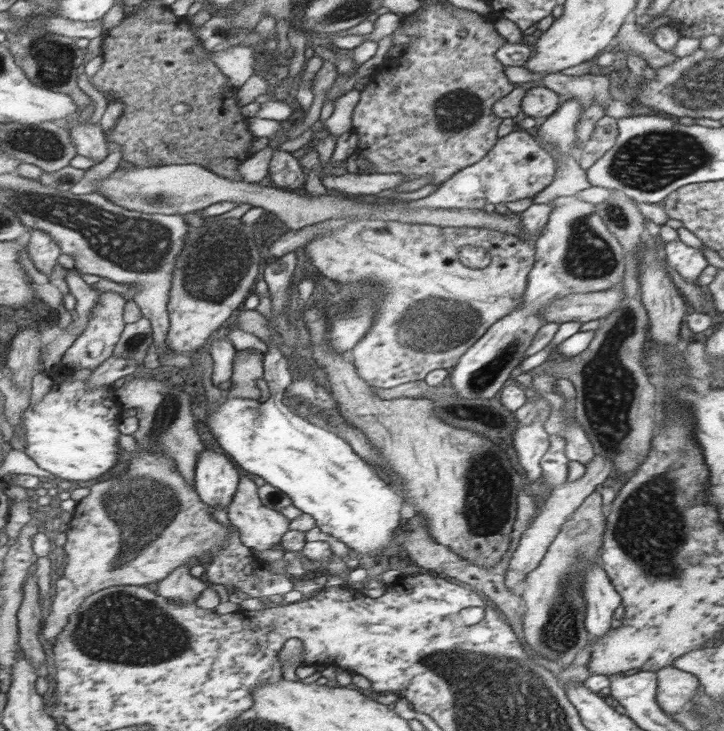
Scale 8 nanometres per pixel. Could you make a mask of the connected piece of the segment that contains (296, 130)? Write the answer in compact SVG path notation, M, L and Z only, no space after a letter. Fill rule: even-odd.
M323 60L322 67L315 74L315 81L312 85L314 98L305 119L302 123L297 123L297 126L295 125L287 130L292 139L297 138L319 120L325 97L328 95L328 90L332 88L332 84L336 81L336 74L335 64L328 60Z

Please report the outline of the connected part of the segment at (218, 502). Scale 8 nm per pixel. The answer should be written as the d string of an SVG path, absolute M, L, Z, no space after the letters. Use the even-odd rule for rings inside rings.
M206 449L199 458L197 466L197 489L203 496L204 502L209 505L222 506L228 512L231 504L234 503L235 496L239 492L240 470L238 466L230 460L230 455L216 452L216 450Z

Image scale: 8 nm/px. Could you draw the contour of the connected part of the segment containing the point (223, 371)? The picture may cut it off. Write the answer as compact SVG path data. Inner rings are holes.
M212 338L211 344L208 343L208 346L212 346L210 349L210 353L213 355L215 366L213 373L213 382L215 385L220 386L220 384L224 384L224 382L231 382L233 380L233 376L235 375L235 361L237 360L238 349L236 349L236 345L230 341L230 339L214 339Z

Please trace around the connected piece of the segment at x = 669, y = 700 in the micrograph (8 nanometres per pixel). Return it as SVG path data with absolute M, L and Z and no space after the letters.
M676 666L659 668L656 700L667 714L676 714L688 707L688 704L699 688L699 680L691 672Z

